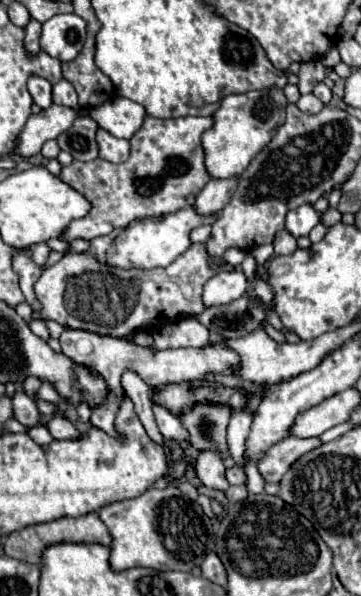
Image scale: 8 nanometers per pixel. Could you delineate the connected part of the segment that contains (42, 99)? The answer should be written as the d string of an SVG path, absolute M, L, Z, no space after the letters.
M31 76L29 82L27 82L27 88L29 88L29 94L33 96L33 102L37 106L41 106L43 110L53 104L53 100L51 100L51 84L45 78Z

